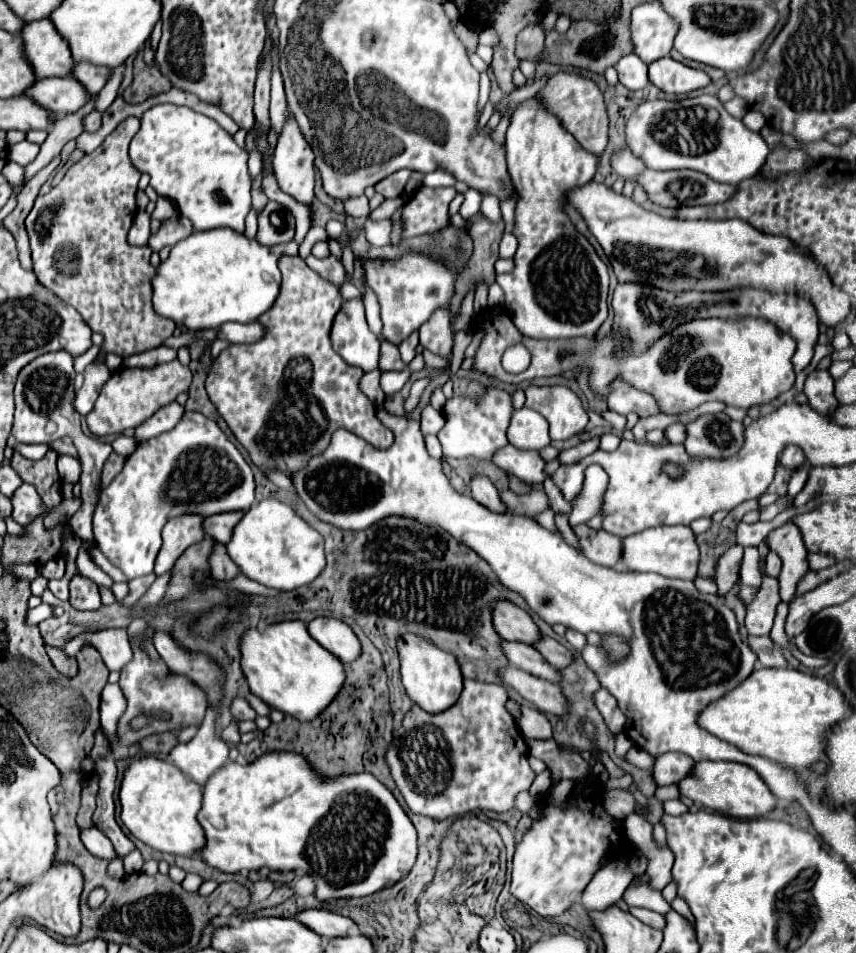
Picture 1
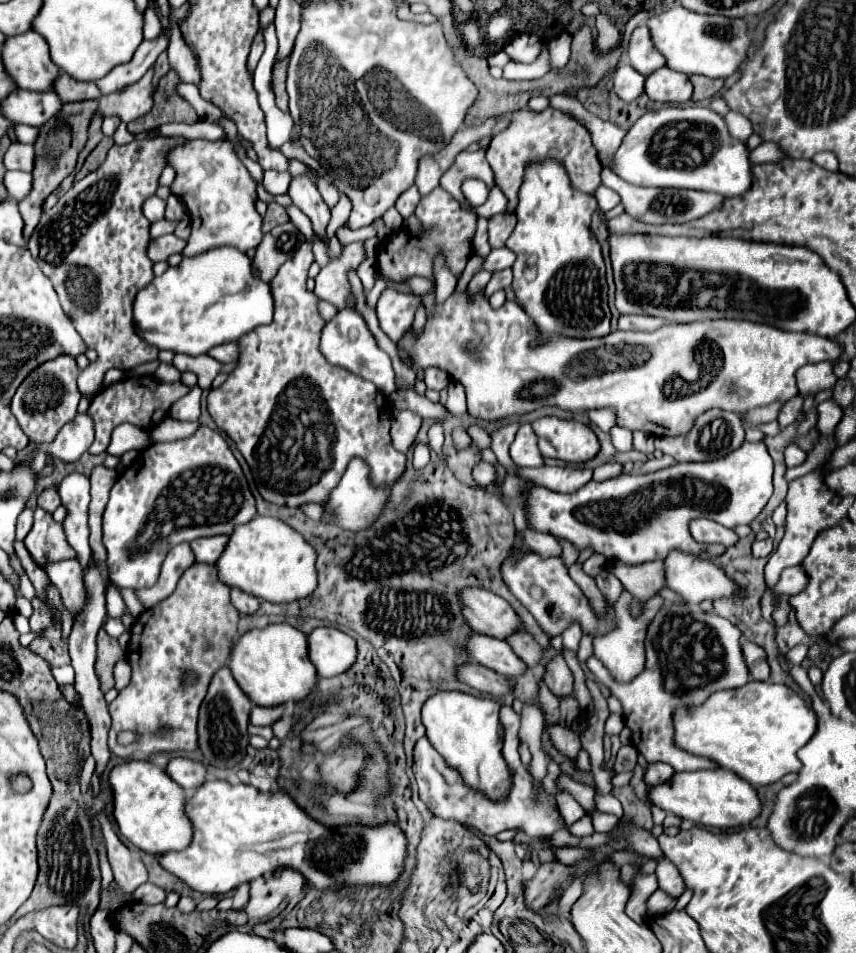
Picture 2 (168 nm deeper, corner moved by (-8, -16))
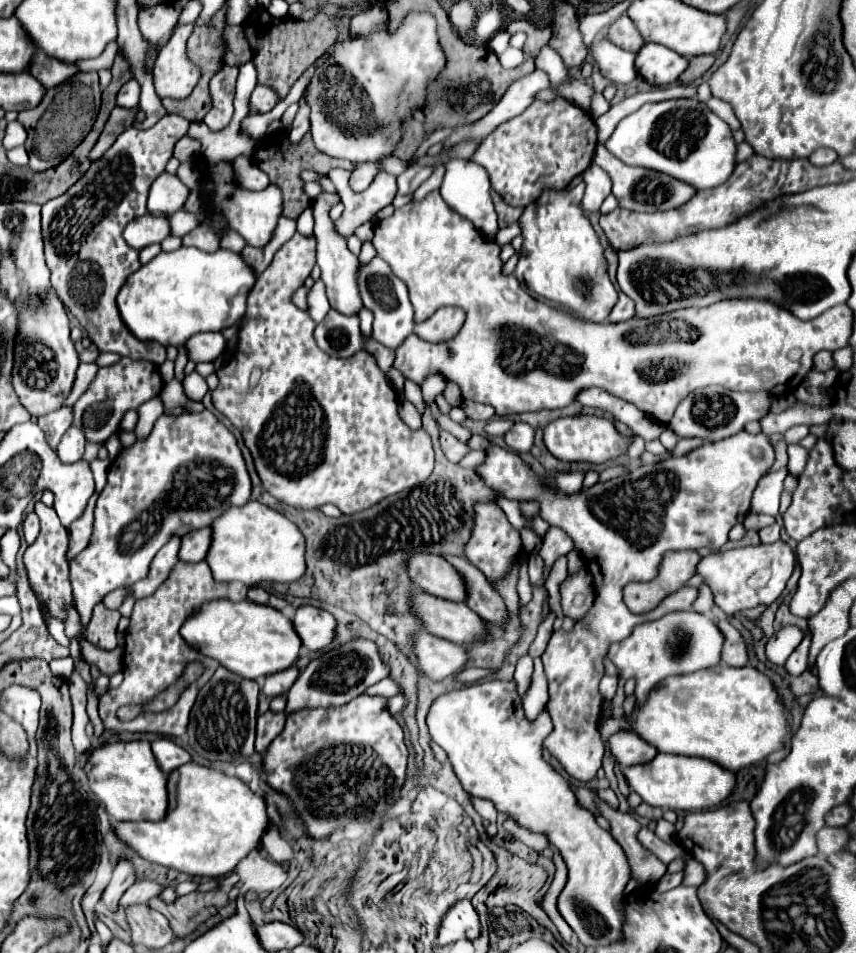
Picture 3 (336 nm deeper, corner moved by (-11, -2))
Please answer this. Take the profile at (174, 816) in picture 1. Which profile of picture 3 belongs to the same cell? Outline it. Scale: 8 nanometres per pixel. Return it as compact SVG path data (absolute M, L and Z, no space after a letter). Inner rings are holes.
M148 740L114 742L92 750L86 774L90 790L104 802L108 814L118 822L160 822L168 810L168 776L158 770Z

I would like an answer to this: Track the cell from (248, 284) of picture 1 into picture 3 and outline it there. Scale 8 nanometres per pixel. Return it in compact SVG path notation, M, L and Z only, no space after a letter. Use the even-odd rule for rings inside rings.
M180 246L174 252L160 252L152 262L144 264L138 272L134 272L122 286L116 302L124 324L136 338L156 340L164 346L182 346L194 334L226 330L234 326L246 312L246 300L250 290L254 288L254 282L256 272L238 252L226 248L220 248L216 252L204 252L198 248Z

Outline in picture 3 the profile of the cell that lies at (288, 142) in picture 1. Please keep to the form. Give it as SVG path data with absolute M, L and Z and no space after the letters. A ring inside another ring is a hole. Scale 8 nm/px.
M320 192L314 198L314 238L318 242L316 246L316 258L318 258L318 266L322 270L322 280L326 284L326 294L328 300L332 304L332 308L336 308L342 314L358 314L358 310L362 308L362 298L360 298L360 290L358 290L358 270L360 260L348 250L346 246L346 238L342 238L342 234L338 234L334 230L334 220L330 218L330 208L336 206L340 202L338 194L328 194L328 192Z

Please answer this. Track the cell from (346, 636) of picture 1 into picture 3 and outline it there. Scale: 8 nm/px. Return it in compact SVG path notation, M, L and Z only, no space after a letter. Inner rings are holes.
M300 606L292 618L302 644L310 652L324 650L336 638L336 618L316 606Z

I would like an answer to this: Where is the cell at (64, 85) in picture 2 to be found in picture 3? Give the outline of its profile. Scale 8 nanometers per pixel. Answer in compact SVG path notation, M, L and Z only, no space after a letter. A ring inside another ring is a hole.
M38 50L34 54L34 60L32 60L32 66L28 68L28 72L32 72L34 78L38 78L46 88L50 88L50 86L62 84L66 78L72 78L80 70L78 70L78 66L64 64L54 58L46 58L46 54L42 54L42 50Z

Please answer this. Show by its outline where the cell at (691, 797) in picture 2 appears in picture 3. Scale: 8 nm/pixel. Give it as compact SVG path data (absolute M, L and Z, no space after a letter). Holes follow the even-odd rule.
M658 754L652 762L630 766L624 770L624 776L634 792L650 806L672 808L672 810L710 810L720 806L736 790L736 774L724 770L712 760L694 758L694 756L676 756L676 754Z

